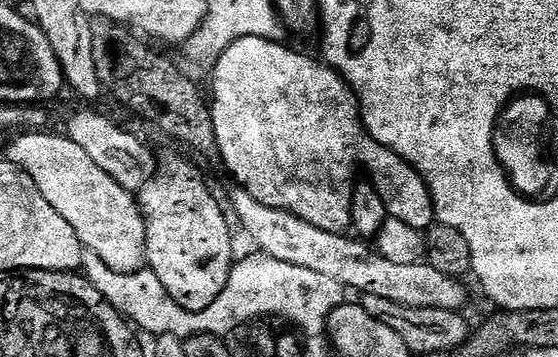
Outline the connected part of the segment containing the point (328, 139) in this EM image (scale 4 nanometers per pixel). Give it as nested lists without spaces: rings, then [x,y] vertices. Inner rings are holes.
[[[240,38],[220,54],[212,72],[214,100],[212,96],[210,113],[214,119],[216,152],[222,155],[227,170],[234,175],[233,183],[245,188],[256,202],[288,210],[296,214],[296,218],[304,218],[304,222],[315,222],[314,188],[330,183],[342,202],[349,201],[354,171],[363,168],[370,175],[367,176],[369,183],[380,194],[389,219],[405,222],[412,226],[412,230],[421,233],[435,224],[434,199],[426,179],[412,165],[404,162],[400,154],[380,146],[380,142],[367,134],[358,109],[358,97],[337,68],[330,67],[321,59],[313,60],[302,52],[293,52],[278,40]]]

